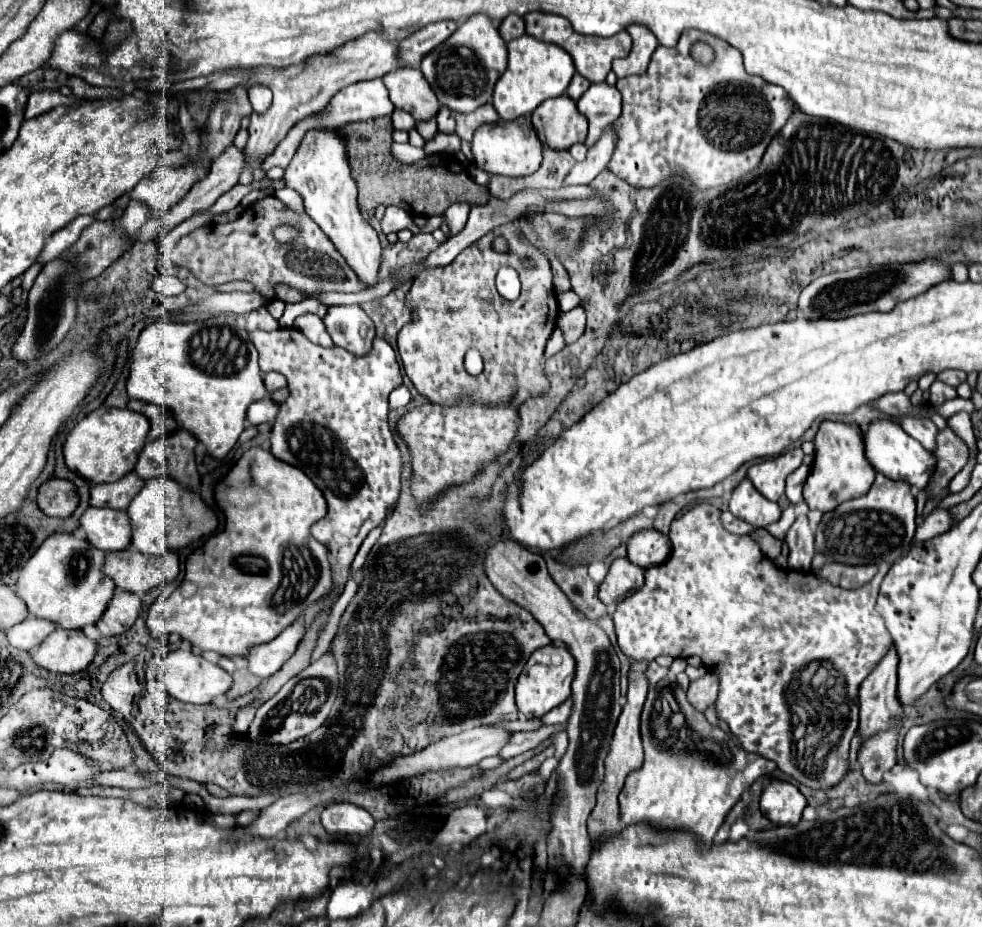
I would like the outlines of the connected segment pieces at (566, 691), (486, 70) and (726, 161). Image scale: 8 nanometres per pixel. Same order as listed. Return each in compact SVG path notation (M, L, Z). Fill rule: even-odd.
M546 646L536 650L530 660L526 662L518 682L516 682L516 706L526 718L540 718L552 708L560 706L564 700L570 698L570 684L574 678L576 660L574 656L560 646Z
M474 14L422 60L420 70L442 106L448 106L454 112L472 112L492 100L492 88L506 70L506 62L506 42L500 38L496 24L484 14Z
M684 30L674 48L658 46L648 70L640 76L620 78L616 88L622 94L622 114L614 122L616 148L606 168L630 186L638 188L658 186L672 176L680 176L700 190L726 186L760 164L770 140L782 130L796 110L796 104L792 104L792 98L784 88L768 84L760 76L746 74L740 50L702 30ZM696 40L704 40L716 50L716 58L710 66L700 66L690 56L690 46Z

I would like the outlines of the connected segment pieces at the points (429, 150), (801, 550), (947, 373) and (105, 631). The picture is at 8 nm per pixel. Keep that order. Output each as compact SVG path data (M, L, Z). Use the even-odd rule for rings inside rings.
M438 132L438 136L436 136L434 140L430 140L430 142L426 142L426 146L424 146L426 156L436 154L436 152L444 152L446 148L452 148L452 150L458 152L458 150L460 150L460 138L458 138L456 134L446 136L446 134L440 134L440 132Z
M806 516L796 518L796 522L786 534L786 544L790 548L790 568L810 570L810 562L814 556L814 532Z
M944 370L944 372L936 374L936 380L940 380L940 382L944 382L944 384L956 388L958 384L966 382L966 374L960 372L960 370Z
M116 590L108 612L104 612L104 616L96 626L102 632L102 636L124 634L138 618L138 610L140 610L140 598L136 598L134 594L124 594L122 590Z

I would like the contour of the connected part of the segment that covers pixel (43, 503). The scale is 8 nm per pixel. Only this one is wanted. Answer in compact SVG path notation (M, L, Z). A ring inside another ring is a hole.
M50 478L38 488L38 508L52 518L68 518L78 506L78 494L72 482Z

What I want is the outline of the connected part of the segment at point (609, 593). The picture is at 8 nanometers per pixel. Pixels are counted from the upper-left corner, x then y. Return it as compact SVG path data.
M616 558L604 582L600 584L598 598L606 606L612 606L642 586L644 586L644 570L632 564L628 558Z

